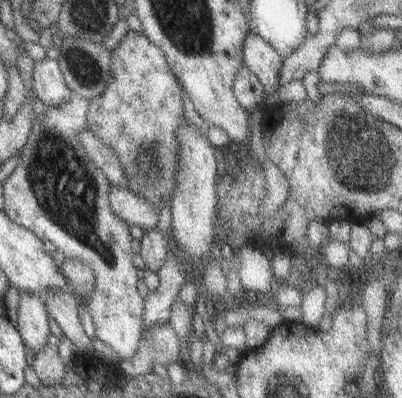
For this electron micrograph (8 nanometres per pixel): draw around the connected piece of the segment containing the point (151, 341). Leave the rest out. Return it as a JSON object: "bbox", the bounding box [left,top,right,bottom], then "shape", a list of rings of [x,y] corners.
{"bbox":[118,323,183,377],"shape":[[[161,323],[143,327],[136,353],[130,359],[120,361],[118,369],[127,377],[144,376],[151,373],[156,363],[166,366],[182,359],[183,350],[176,334],[167,323]]]}

